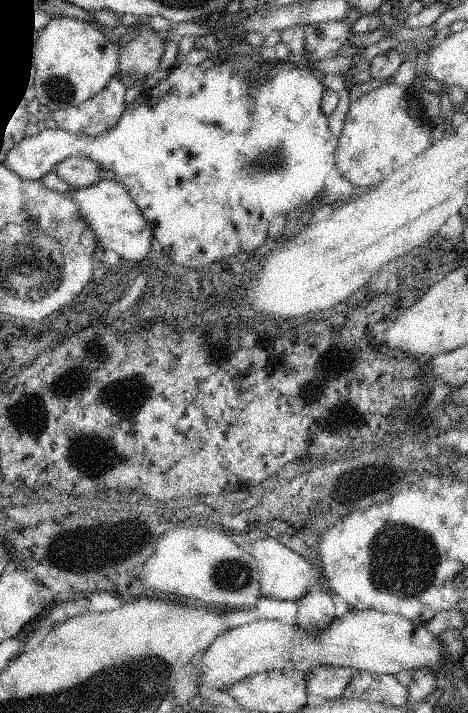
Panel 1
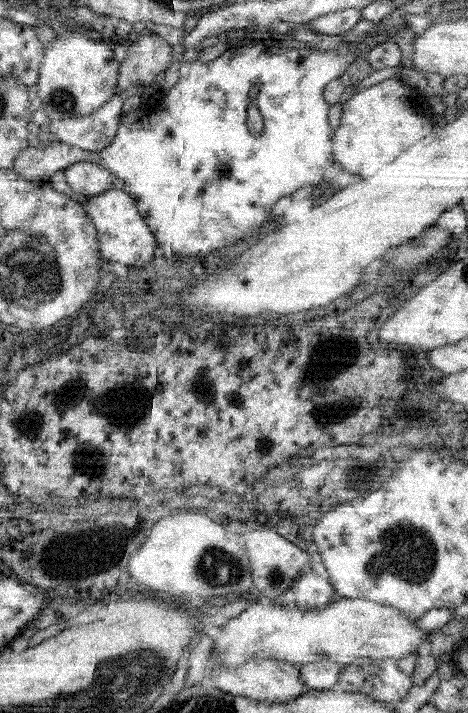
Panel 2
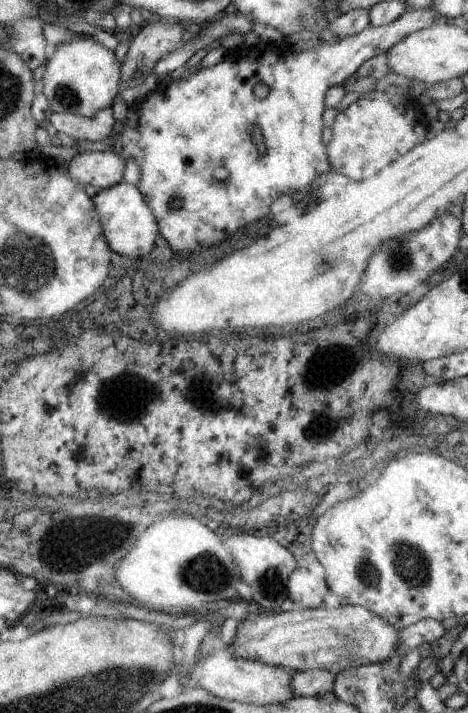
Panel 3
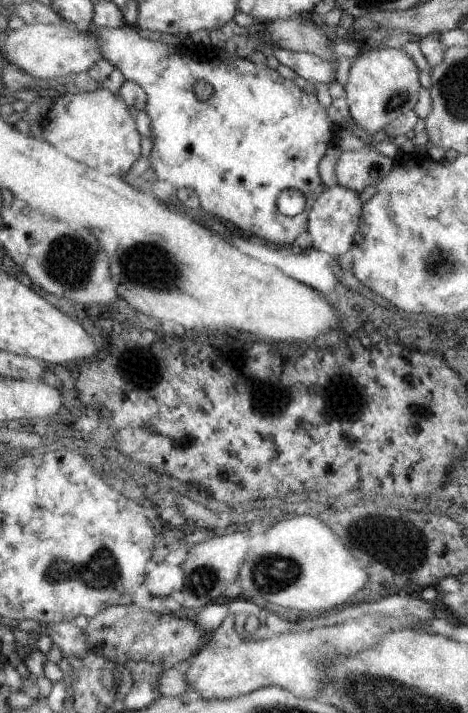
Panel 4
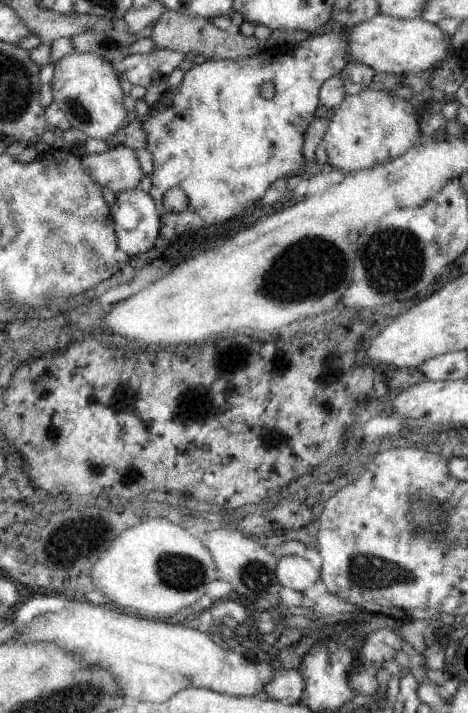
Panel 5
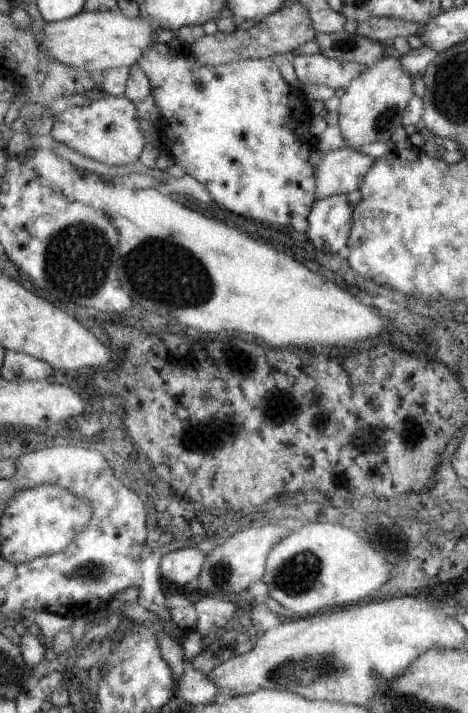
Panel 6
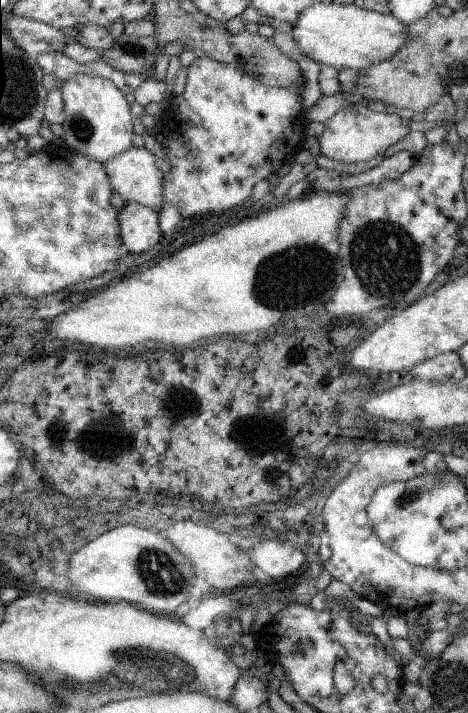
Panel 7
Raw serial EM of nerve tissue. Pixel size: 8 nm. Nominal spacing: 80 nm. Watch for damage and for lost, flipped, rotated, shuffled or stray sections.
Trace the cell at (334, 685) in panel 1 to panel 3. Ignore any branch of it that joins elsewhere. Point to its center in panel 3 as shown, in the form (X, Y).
(308, 683)

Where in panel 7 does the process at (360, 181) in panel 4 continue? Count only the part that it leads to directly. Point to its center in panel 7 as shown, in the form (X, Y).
(133, 174)

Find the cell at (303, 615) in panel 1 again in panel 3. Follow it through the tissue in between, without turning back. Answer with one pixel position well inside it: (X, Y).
(305, 589)

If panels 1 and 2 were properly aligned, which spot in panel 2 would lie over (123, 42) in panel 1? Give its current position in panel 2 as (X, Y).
(122, 50)

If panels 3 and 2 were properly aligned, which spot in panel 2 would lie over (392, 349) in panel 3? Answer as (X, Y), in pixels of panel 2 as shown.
(393, 341)

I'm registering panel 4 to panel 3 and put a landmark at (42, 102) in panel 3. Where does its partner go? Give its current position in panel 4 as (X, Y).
(425, 102)

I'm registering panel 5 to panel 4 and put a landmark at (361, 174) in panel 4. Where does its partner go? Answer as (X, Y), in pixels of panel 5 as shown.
(106, 174)

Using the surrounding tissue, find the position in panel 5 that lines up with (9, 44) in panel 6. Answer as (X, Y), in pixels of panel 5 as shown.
(458, 44)

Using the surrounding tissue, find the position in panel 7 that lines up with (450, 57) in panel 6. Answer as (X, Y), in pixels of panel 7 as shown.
(17, 57)

